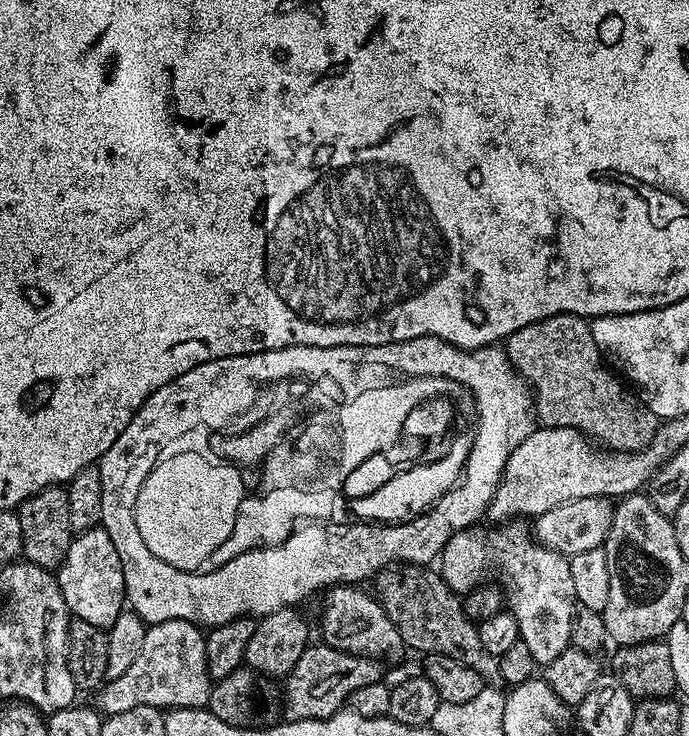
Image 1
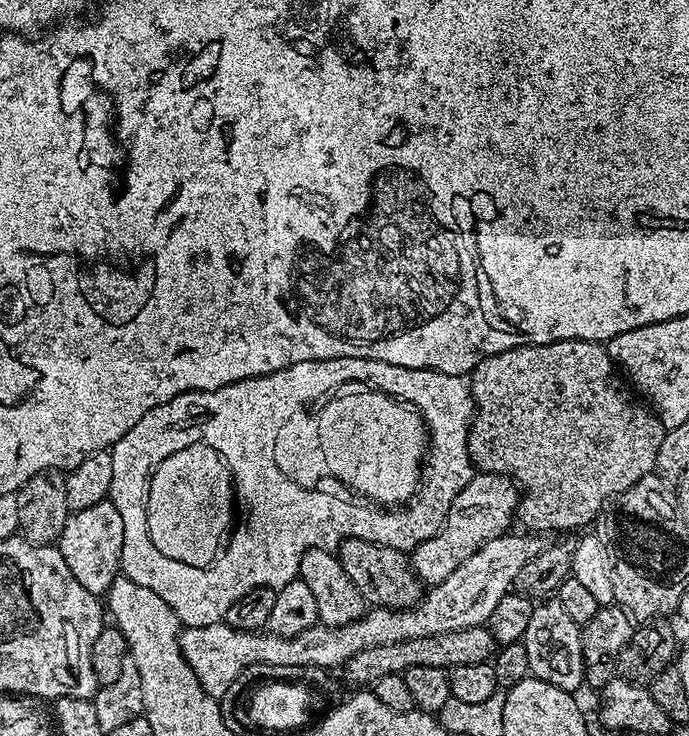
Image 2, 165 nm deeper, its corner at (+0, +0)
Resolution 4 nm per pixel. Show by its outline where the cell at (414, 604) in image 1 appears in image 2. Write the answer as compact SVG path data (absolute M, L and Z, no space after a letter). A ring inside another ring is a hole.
M346 539L336 549L340 565L357 587L365 605L400 611L415 607L423 599L424 588L412 569L411 559L405 552L393 547L378 546L361 539Z

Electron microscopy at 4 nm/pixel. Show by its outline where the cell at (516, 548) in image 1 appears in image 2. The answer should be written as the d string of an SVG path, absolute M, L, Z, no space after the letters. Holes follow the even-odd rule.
M540 602L530 614L530 626L526 626L526 634L522 641L526 650L526 658L530 658L529 673L533 677L560 687L564 691L573 692L585 683L584 659L580 653L581 625L576 624L562 610L558 602Z

